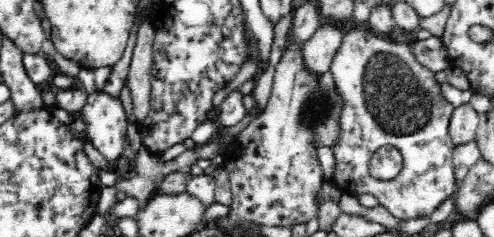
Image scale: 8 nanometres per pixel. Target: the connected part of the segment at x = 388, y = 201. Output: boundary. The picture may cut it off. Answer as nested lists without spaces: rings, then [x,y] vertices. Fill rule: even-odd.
[[[353,26],[345,31],[332,64],[330,74],[334,76],[335,91],[342,98],[339,114],[338,142],[331,146],[335,166],[327,174],[332,184],[344,194],[372,194],[378,204],[402,221],[423,218],[433,214],[447,199],[453,199],[458,189],[454,173],[452,154],[456,144],[449,134],[449,122],[453,105],[441,94],[441,85],[435,81],[434,73],[417,62],[412,50],[405,43],[383,39],[367,26]],[[391,145],[401,151],[401,172],[391,180],[379,180],[369,170],[369,161],[381,146]]]

